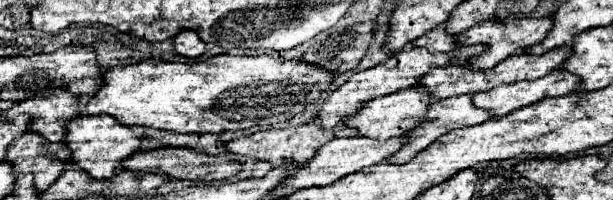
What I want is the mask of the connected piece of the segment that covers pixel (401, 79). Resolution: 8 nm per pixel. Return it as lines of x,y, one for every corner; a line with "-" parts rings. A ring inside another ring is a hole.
473,44
473,46
461,46
457,50
451,50
447,54
431,54
427,50
421,50
421,48
403,48
401,52
397,54
391,54
385,62
369,68
369,70
363,70
363,72
357,72
353,74
341,88
337,88
323,104
323,108
319,110
317,118
321,122
323,128
333,128
335,124
339,124
343,118
347,116
353,116
357,114
357,110
361,110
361,106
377,96
385,96
385,94
393,94
397,90
403,90
403,88
409,88
409,86
415,86
419,84
419,80
429,72
433,70
435,66
447,66
447,64
465,64
469,58
481,54
485,50
485,46
481,44

